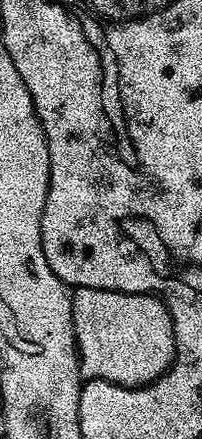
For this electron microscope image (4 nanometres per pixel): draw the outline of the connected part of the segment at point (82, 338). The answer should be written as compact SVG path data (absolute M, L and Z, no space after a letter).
M73 288L71 295L82 381L104 380L124 388L143 388L173 367L177 356L173 319L160 296L98 288Z

